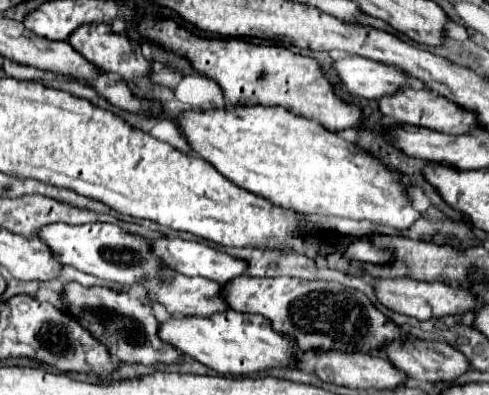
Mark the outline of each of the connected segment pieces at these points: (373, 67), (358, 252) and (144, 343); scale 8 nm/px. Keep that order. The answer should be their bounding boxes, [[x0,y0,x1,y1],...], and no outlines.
[[333,58,409,100],[347,240,391,264],[63,284,185,364]]

